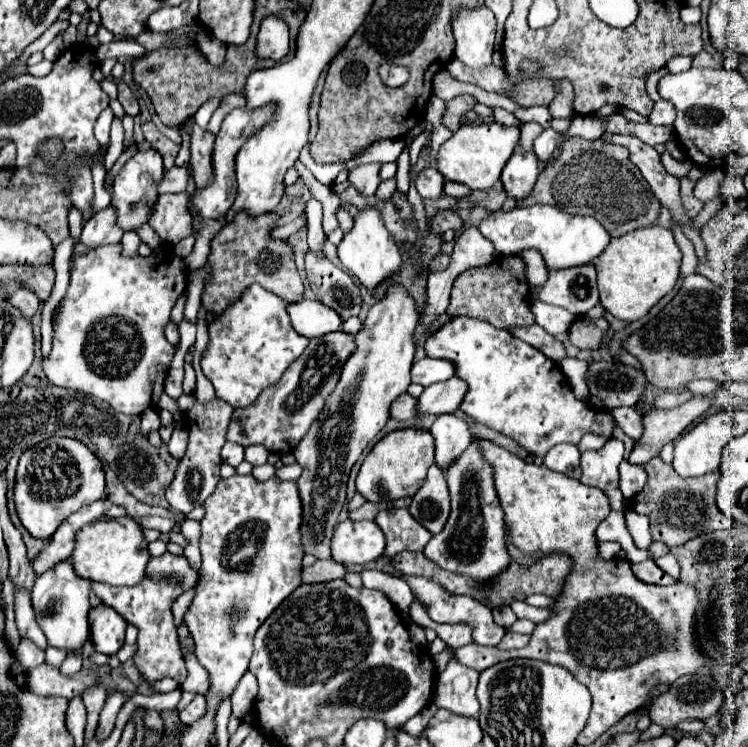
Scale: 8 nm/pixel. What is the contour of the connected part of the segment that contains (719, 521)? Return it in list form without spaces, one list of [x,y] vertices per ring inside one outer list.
[[[658,457],[650,459],[644,469],[648,473],[648,481],[644,489],[630,501],[630,507],[650,519],[654,541],[662,541],[668,547],[678,547],[702,533],[732,527],[732,519],[722,513],[720,507],[716,507],[716,487],[720,479],[718,471],[696,479],[684,479],[674,471],[672,465],[662,463]]]

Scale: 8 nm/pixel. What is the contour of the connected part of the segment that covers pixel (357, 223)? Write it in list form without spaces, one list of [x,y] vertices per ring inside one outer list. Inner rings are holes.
[[[360,209],[360,213],[354,217],[354,229],[346,233],[342,243],[338,245],[338,257],[342,265],[350,271],[350,275],[354,275],[358,283],[366,287],[370,293],[374,293],[382,281],[388,281],[402,269],[400,251],[392,235],[386,231],[376,209]]]

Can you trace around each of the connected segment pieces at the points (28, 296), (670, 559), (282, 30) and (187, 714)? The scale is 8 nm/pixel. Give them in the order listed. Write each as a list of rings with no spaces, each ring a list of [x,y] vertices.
[[[28,289],[16,291],[16,295],[10,299],[10,303],[12,303],[12,307],[16,307],[16,309],[22,313],[22,317],[26,317],[26,319],[30,319],[30,317],[36,313],[36,309],[40,307],[40,301],[38,301],[36,295],[32,295],[32,291],[28,291]]]
[[[668,553],[668,555],[664,555],[664,557],[658,557],[658,559],[654,559],[670,577],[674,577],[674,579],[678,579],[680,577],[680,563],[678,563],[678,559],[672,555],[672,553]]]
[[[266,17],[260,23],[260,31],[256,37],[256,55],[260,59],[280,61],[288,55],[290,49],[290,29],[280,17]]]
[[[196,695],[196,697],[192,699],[192,703],[180,713],[180,721],[182,721],[184,725],[190,725],[190,723],[202,719],[204,715],[206,715],[206,699],[204,699],[202,695]]]

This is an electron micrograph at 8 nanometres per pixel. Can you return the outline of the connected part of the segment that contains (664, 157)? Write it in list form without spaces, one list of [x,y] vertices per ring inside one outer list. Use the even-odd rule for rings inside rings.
[[[664,151],[662,155],[660,155],[660,161],[662,161],[662,165],[664,165],[664,169],[670,173],[670,175],[676,175],[676,177],[684,177],[688,171],[690,171],[690,163],[678,163],[668,151]]]

